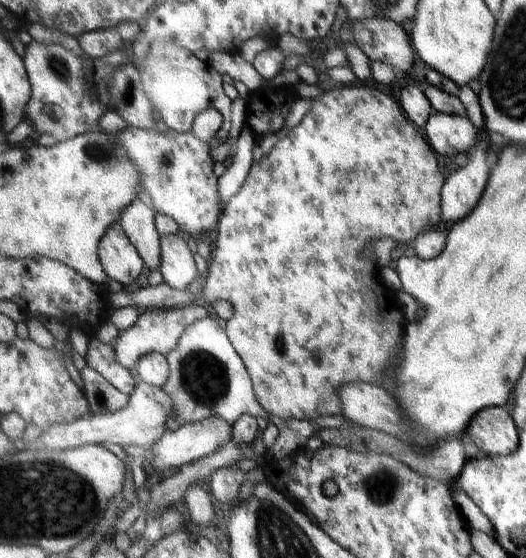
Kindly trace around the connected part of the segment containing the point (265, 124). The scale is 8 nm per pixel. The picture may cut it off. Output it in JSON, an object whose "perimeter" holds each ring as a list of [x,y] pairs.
{"perimeter":[[[302,81],[280,89],[268,85],[251,94],[247,101],[244,125],[249,128],[255,141],[272,134],[283,134],[284,121],[292,109],[291,105],[300,99],[294,90],[299,83]]]}

